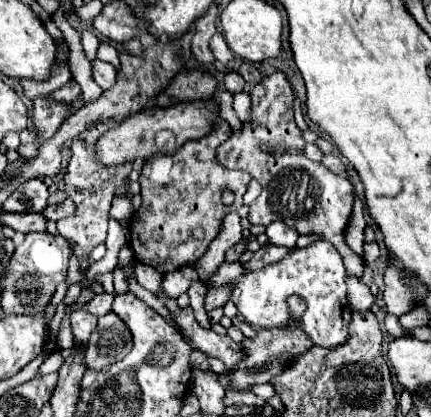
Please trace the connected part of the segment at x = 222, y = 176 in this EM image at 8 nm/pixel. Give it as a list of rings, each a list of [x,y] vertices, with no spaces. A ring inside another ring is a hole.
[[[218,120],[218,124],[214,126],[214,132],[210,132],[208,136],[204,136],[200,140],[188,140],[186,144],[182,144],[182,148],[178,148],[170,156],[172,158],[172,178],[170,178],[168,184],[156,186],[154,182],[150,182],[150,178],[146,178],[146,174],[140,176],[142,206],[130,222],[130,246],[134,250],[136,260],[140,260],[142,264],[152,266],[160,274],[172,272],[180,266],[192,266],[206,252],[208,244],[218,236],[218,230],[222,226],[222,218],[228,212],[238,210],[242,206],[242,196],[248,190],[248,184],[250,184],[252,176],[244,170],[226,170],[226,168],[218,166],[216,158],[214,158],[214,152],[218,148],[218,144],[228,140],[230,136],[232,136],[230,126],[224,120]],[[224,190],[232,190],[232,194],[234,194],[234,204],[232,206],[222,204]]]

